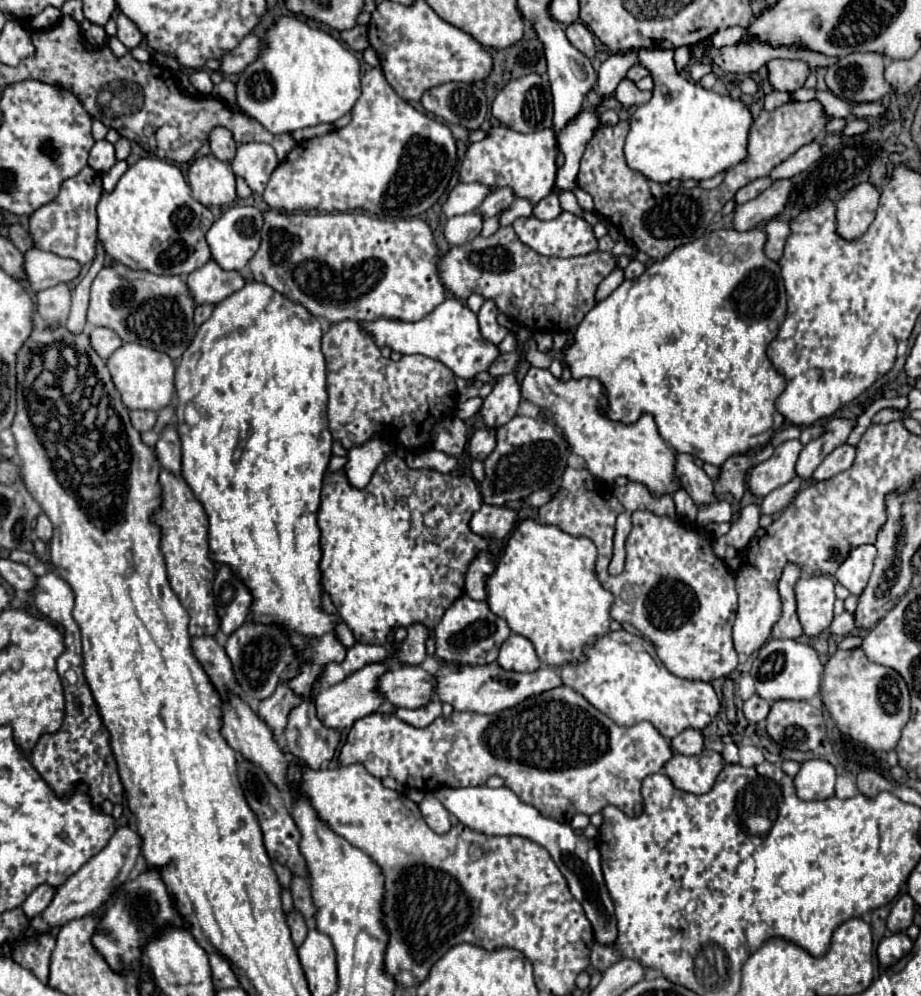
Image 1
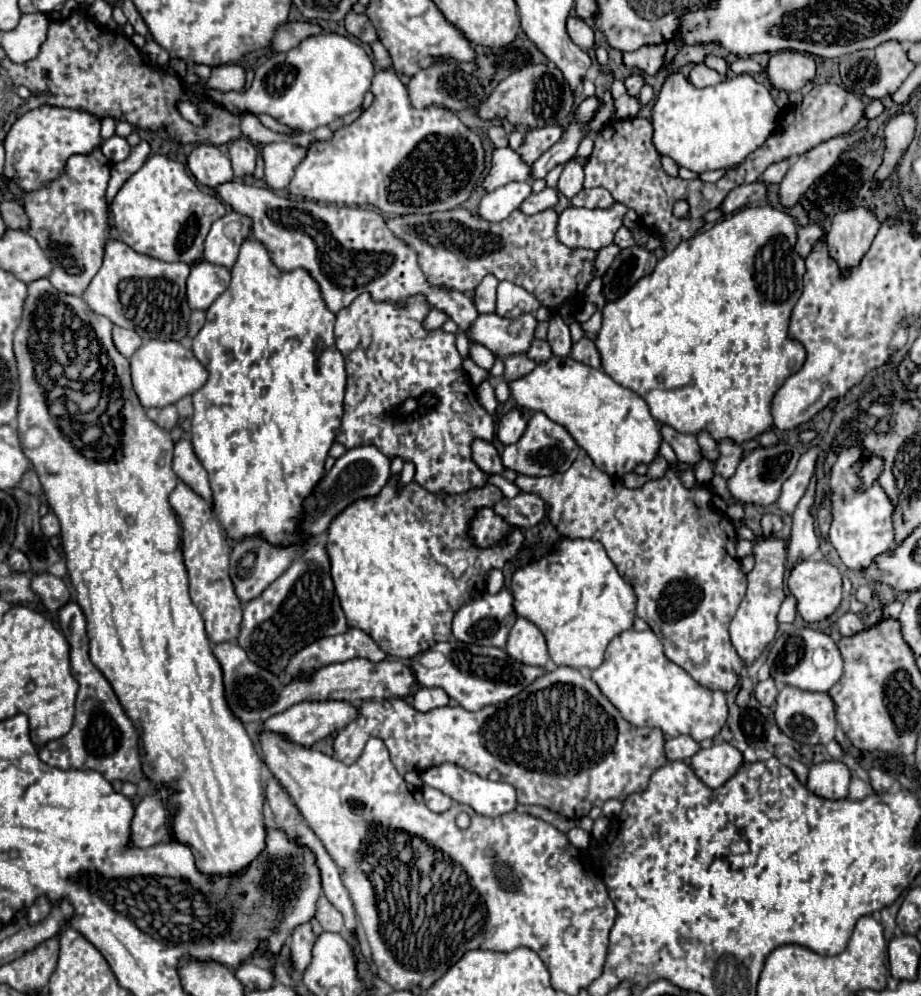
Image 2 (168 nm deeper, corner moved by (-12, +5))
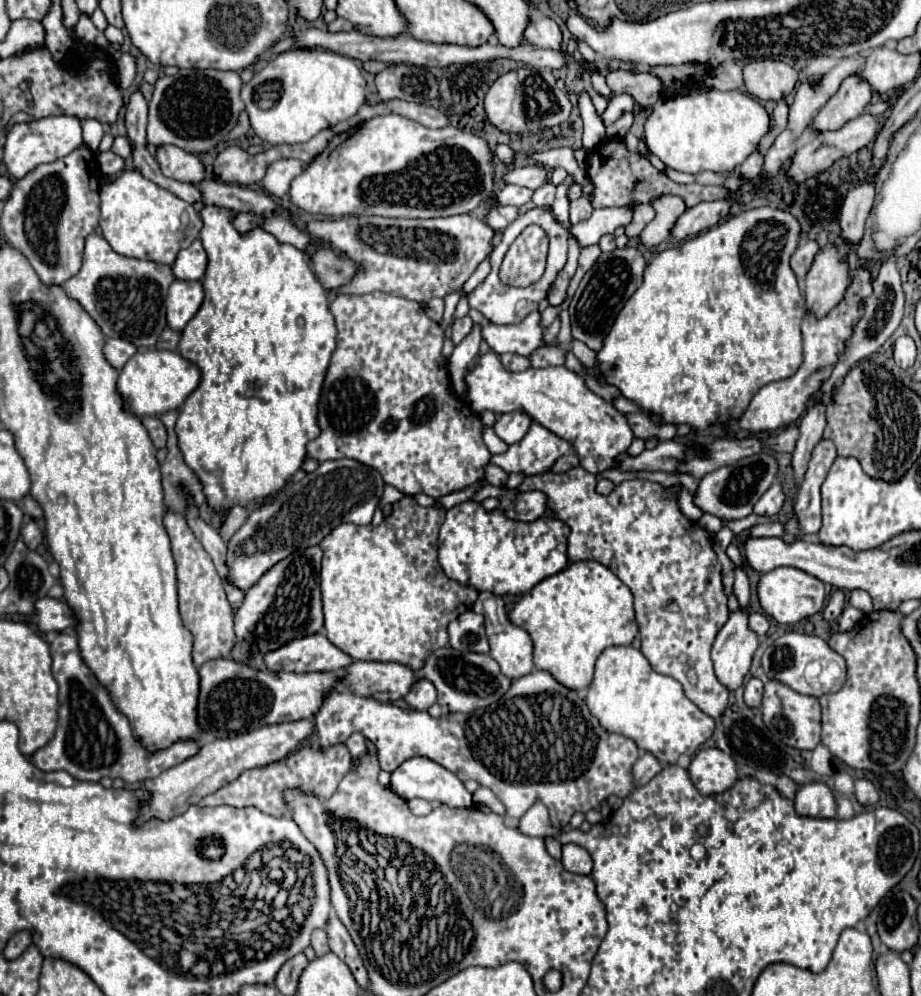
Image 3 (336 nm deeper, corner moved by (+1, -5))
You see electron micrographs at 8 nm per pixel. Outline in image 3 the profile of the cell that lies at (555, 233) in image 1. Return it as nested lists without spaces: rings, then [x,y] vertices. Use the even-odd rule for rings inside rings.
[[[601,208],[601,210],[593,210],[591,218],[571,224],[569,226],[569,234],[573,238],[577,238],[581,248],[593,246],[601,240],[601,236],[605,234],[613,234],[615,228],[619,226],[627,226],[631,222],[633,216],[633,208]]]

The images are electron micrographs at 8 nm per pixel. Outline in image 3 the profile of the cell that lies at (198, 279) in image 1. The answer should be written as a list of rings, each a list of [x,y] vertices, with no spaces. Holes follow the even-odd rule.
[[[175,280],[169,286],[167,296],[167,324],[181,332],[187,322],[199,312],[205,298],[203,284],[199,280]]]

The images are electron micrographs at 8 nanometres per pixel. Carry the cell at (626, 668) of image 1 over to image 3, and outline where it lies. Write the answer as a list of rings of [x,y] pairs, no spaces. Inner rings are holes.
[[[611,646],[611,648],[601,652],[601,656],[595,662],[595,676],[593,676],[593,682],[587,690],[585,702],[591,710],[591,714],[597,716],[597,720],[601,722],[601,726],[605,730],[615,732],[615,734],[623,734],[623,736],[635,740],[641,750],[655,754],[657,758],[661,758],[663,764],[675,764],[681,754],[695,756],[699,746],[703,742],[707,742],[715,730],[713,718],[707,716],[705,712],[701,712],[683,694],[681,684],[671,676],[653,672],[651,664],[643,656],[643,652],[633,648],[633,646]]]

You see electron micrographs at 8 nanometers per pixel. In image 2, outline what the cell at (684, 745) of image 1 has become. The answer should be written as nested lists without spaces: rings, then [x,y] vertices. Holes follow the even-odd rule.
[[[676,736],[676,738],[668,738],[664,744],[664,752],[668,762],[674,760],[686,760],[690,756],[694,756],[700,750],[700,744],[694,742],[690,736]]]

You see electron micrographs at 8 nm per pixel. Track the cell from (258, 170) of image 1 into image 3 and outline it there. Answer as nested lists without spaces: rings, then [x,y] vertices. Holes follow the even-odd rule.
[[[281,158],[277,162],[273,162],[269,168],[267,168],[267,174],[265,178],[261,180],[261,186],[265,188],[267,194],[275,196],[275,198],[281,198],[289,192],[289,184],[295,176],[299,176],[303,172],[305,164],[303,162],[297,162],[293,158]]]

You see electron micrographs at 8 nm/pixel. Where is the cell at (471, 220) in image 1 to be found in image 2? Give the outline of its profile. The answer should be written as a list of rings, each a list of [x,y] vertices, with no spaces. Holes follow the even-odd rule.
[[[510,182],[502,188],[496,188],[494,192],[488,192],[478,208],[478,216],[482,216],[488,222],[500,222],[506,216],[510,216],[512,210],[516,210],[522,200],[526,200],[532,194],[532,186],[528,182]]]

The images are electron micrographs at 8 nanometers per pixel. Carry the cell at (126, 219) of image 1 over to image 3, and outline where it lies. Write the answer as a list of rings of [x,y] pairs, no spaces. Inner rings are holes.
[[[123,170],[113,182],[101,188],[99,226],[103,238],[117,254],[171,266],[179,250],[187,248],[199,236],[203,222],[191,204],[149,182],[139,170]]]

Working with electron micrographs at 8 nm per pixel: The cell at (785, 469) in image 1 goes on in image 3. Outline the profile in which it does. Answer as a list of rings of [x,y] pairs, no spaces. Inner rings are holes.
[[[761,450],[731,466],[721,466],[715,472],[703,476],[703,480],[699,482],[699,490],[695,494],[695,504],[703,512],[715,514],[725,520],[745,518],[745,516],[753,514],[753,506],[757,504],[761,494],[765,494],[765,490],[769,490],[769,486],[777,478],[777,474],[779,474],[779,464],[777,464],[775,456],[767,450]]]

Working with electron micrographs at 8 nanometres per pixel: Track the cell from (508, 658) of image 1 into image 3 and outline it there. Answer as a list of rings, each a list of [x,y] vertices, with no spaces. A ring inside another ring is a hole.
[[[481,592],[475,606],[483,606],[481,614],[485,616],[485,628],[487,628],[487,636],[489,636],[489,646],[491,646],[491,658],[501,666],[501,672],[511,678],[517,680],[521,676],[527,676],[533,670],[533,642],[529,638],[529,634],[525,630],[521,630],[519,626],[513,626],[507,618],[507,610],[505,610],[505,602],[491,594],[491,592]],[[487,602],[493,602],[491,608],[487,608]]]

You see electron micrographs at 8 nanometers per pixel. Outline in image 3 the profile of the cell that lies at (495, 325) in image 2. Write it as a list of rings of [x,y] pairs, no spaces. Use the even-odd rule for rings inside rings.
[[[533,312],[525,320],[509,326],[483,324],[481,336],[495,354],[513,352],[519,356],[529,356],[533,350],[543,346],[543,328],[539,326],[539,320],[539,312]]]

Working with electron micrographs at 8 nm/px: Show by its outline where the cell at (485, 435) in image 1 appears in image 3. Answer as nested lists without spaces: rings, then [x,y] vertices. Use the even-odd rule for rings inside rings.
[[[509,412],[509,414],[501,414],[497,418],[493,430],[505,444],[515,444],[527,434],[529,424],[531,424],[531,418],[527,414],[523,414],[523,412]]]

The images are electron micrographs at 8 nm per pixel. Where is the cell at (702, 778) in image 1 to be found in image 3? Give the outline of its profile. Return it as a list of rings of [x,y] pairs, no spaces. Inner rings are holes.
[[[719,748],[699,750],[693,756],[687,772],[701,794],[725,792],[737,780],[737,768],[733,758]]]

